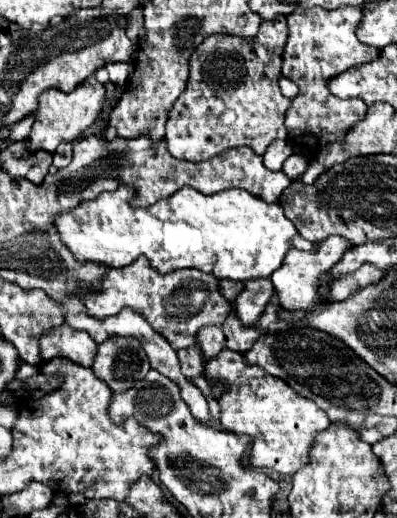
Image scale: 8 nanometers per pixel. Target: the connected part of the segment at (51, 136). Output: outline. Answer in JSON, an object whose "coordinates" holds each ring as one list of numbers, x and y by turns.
{"coordinates":[[89,76,83,84,79,84,71,94,65,94,57,88,49,88,39,96,39,108,35,112,35,122,29,132,29,150,47,150,55,152,61,142,73,142,79,138,83,130,87,130,103,112,103,102,105,102,105,84,101,84,97,78]]}

